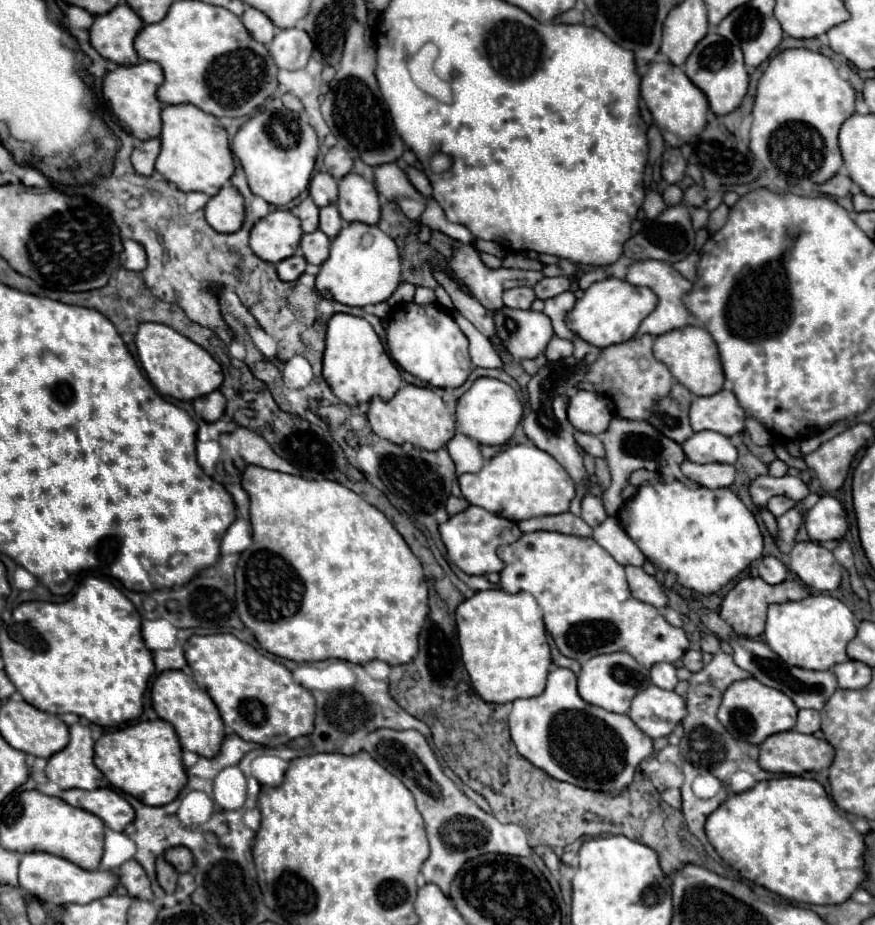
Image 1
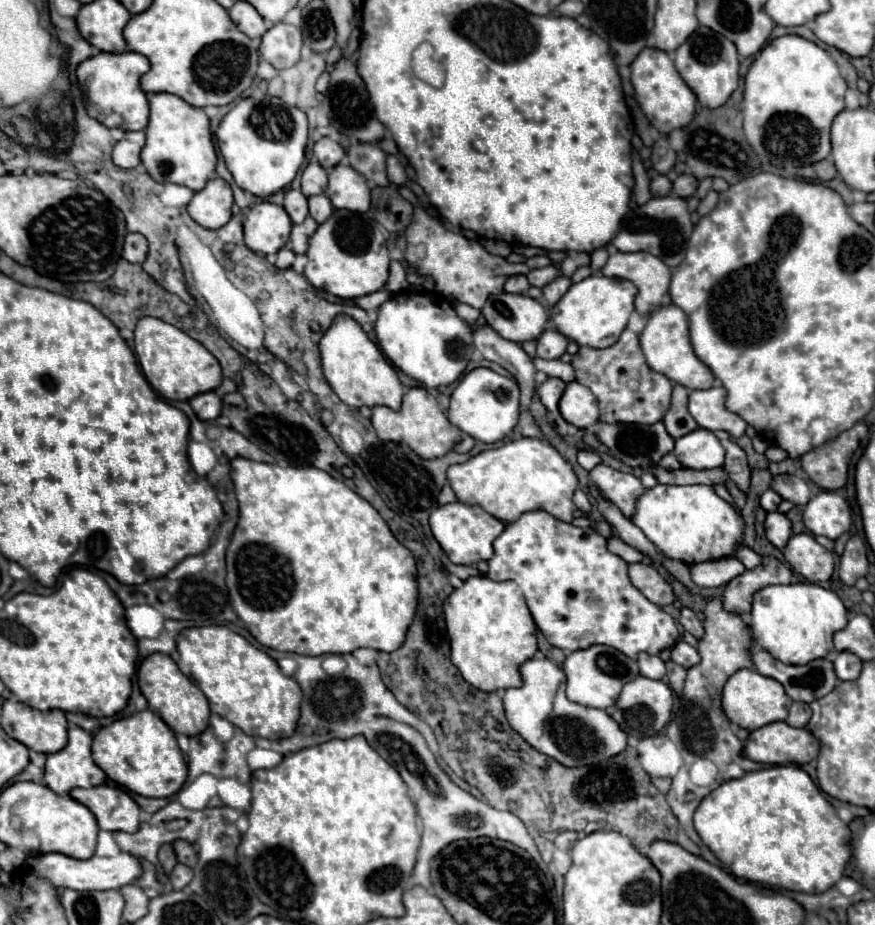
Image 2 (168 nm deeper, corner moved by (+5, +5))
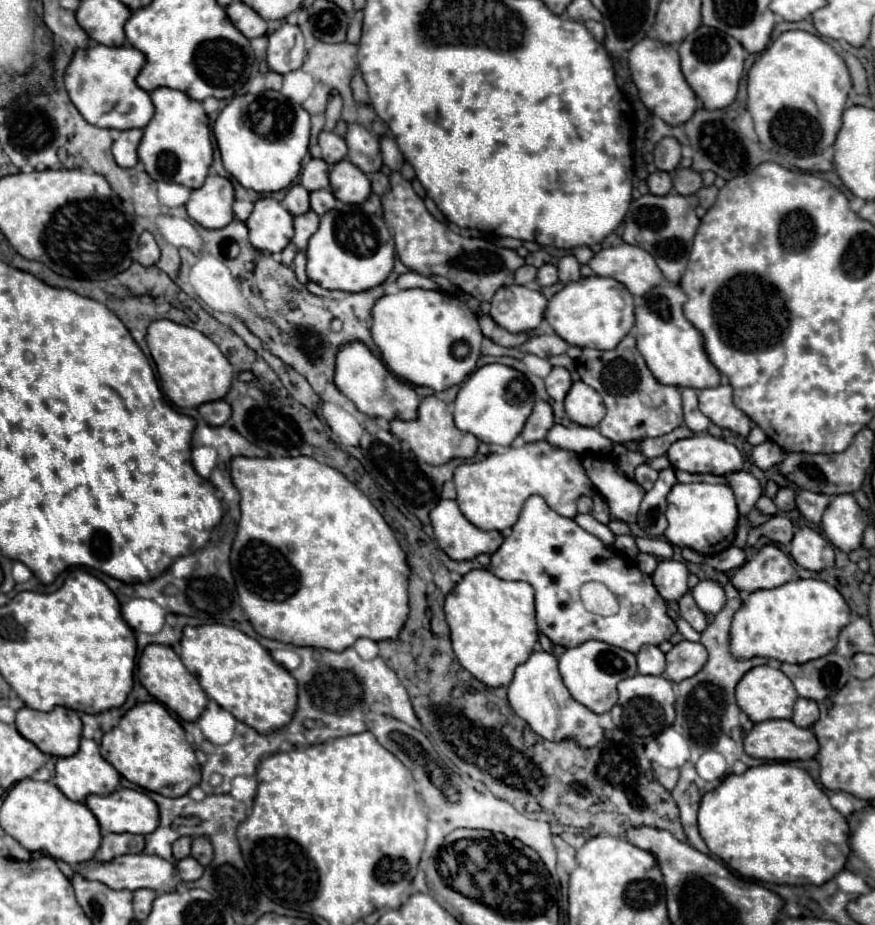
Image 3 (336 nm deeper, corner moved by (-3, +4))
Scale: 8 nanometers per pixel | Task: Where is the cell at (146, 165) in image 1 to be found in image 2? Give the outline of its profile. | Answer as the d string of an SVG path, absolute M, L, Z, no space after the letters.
M126 132L112 150L112 162L118 168L136 168L140 164L140 150L144 146L144 132Z

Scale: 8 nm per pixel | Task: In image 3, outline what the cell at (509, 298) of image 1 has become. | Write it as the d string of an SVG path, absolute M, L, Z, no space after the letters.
M524 265L520 267L516 273L516 285L532 285L536 281L536 267L530 267L530 265Z

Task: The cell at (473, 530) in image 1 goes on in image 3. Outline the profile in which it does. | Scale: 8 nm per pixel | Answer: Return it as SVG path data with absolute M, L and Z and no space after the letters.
M442 499L430 513L430 519L438 545L454 561L476 559L482 553L492 555L504 541L500 531L484 531L472 525L456 501Z

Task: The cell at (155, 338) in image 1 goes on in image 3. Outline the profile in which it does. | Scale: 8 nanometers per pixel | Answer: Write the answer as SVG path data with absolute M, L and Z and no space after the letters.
M168 319L152 321L148 327L146 343L158 369L162 391L176 407L198 407L214 399L224 399L228 393L232 383L232 367L222 351L200 331L182 327Z

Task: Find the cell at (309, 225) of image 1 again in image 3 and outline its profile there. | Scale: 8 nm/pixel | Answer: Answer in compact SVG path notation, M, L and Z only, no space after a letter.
M292 185L286 193L286 199L282 201L284 207L296 217L296 215L304 215L310 211L310 193L302 187L302 185Z

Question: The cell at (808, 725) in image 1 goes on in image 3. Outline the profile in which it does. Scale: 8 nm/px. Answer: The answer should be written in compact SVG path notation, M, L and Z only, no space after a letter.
M798 699L794 705L794 717L792 723L798 727L812 727L818 719L818 705L810 699Z

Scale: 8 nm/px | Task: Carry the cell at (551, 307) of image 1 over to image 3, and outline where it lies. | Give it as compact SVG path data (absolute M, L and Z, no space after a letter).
M568 255L568 257L560 259L560 263L558 263L558 277L560 277L562 285L568 285L568 283L578 281L582 277L580 275L580 263L576 261L576 257Z

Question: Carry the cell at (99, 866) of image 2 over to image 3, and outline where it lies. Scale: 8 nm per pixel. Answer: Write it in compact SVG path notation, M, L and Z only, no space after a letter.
M138 853L138 855L120 855L120 857L114 857L112 861L88 861L88 863L80 863L76 865L76 873L82 875L84 879L90 879L90 881L100 881L104 885L108 885L110 889L128 889L128 891L134 891L134 889L164 889L164 891L170 891L178 885L178 879L176 879L176 869L172 863L164 861L164 859L158 859L156 855L144 855L144 853Z

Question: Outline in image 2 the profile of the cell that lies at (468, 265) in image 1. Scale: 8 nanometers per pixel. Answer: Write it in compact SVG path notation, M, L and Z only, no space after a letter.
M400 186L398 192L400 192L402 198L406 198L414 206L412 222L404 230L404 238L406 238L404 258L420 274L434 278L438 294L442 294L446 298L452 296L458 302L470 304L474 308L482 308L490 294L500 294L502 292L506 278L510 278L514 274L528 274L530 272L530 268L526 264L512 264L502 256L494 256L494 254L486 252L482 244L472 242L472 240L464 238L462 234L444 230L442 222L438 218L432 218L420 206L416 194L410 188Z

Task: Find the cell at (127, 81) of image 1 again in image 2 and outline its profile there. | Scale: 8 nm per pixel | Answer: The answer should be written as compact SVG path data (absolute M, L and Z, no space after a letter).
M100 52L96 56L86 58L76 68L78 86L86 92L86 108L90 108L94 118L108 128L120 130L144 130L148 124L148 98L140 90L140 76L150 70L150 62L146 56L138 52L122 52L122 54L106 54Z

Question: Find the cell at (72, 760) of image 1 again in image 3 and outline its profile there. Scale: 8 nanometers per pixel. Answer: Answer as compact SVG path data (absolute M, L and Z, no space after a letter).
M82 737L78 753L56 761L54 781L70 801L84 801L90 793L108 795L114 791L120 785L120 775L102 759L96 741Z

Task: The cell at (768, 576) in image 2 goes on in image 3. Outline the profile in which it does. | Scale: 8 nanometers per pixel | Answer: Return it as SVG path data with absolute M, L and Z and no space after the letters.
M764 545L754 559L746 561L736 575L730 579L730 583L742 593L754 593L758 589L774 589L780 587L796 577L794 565L790 559L776 547L776 545Z

